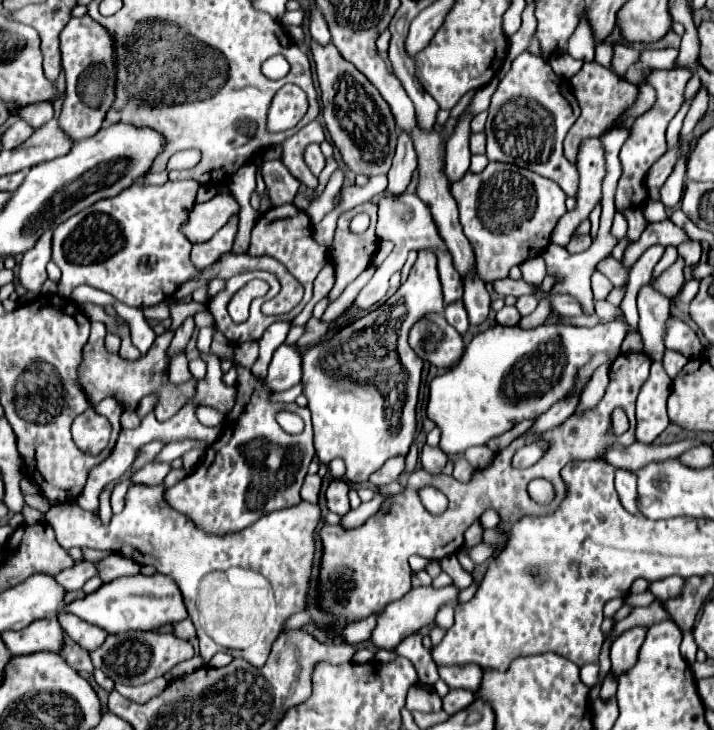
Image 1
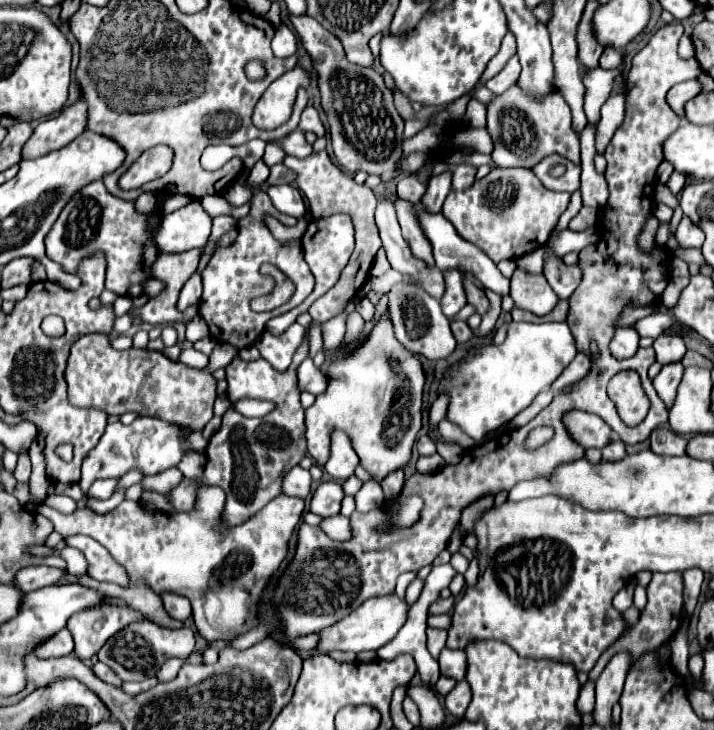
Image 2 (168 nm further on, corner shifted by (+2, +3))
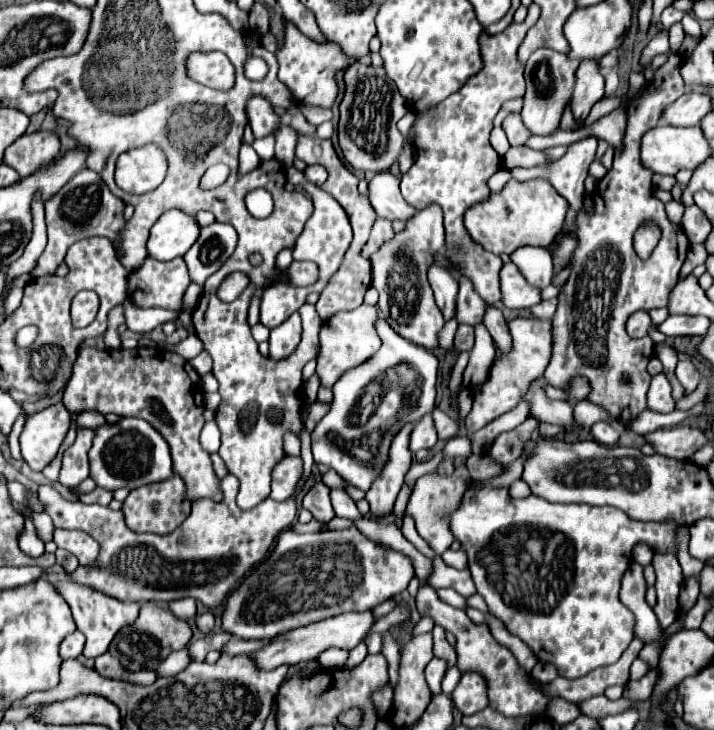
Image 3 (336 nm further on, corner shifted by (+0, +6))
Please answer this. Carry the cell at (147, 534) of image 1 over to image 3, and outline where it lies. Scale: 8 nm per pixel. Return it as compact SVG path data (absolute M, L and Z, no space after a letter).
M232 474L222 480L222 492L224 492L224 502L220 506L214 506L210 500L198 500L192 506L192 514L182 522L180 528L176 528L172 534L158 536L158 534L132 532L124 524L124 518L122 518L120 510L110 510L108 506L100 506L100 504L66 502L52 486L38 486L38 496L44 502L46 512L54 520L56 528L84 530L100 544L100 554L98 554L98 558L94 560L92 566L78 566L78 570L66 572L70 582L88 586L96 592L118 598L122 602L148 602L148 600L152 600L152 602L168 604L172 600L190 596L190 598L200 600L208 608L222 606L226 594L232 588L236 588L238 580L246 574L246 570L266 558L266 554L270 552L278 532L288 528L296 518L296 502L294 500L274 502L272 498L266 498L262 504L258 504L250 512L240 510L236 506L236 500L234 500L234 496L236 496L236 478Z

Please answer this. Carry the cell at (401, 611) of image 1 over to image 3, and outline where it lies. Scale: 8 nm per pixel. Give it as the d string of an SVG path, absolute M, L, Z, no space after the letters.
M370 612L366 614L340 614L340 616L334 616L334 618L326 618L326 620L320 620L320 622L314 622L314 624L308 624L308 626L300 626L300 628L294 628L294 630L288 630L288 632L282 632L274 638L268 640L268 644L256 652L248 652L246 656L256 664L256 668L260 670L272 670L276 666L302 666L310 660L316 660L320 652L324 652L326 648L330 646L338 646L338 648L344 648L344 650L350 650L354 648L354 644L362 642L366 632L370 630L370 626L374 624L374 618Z

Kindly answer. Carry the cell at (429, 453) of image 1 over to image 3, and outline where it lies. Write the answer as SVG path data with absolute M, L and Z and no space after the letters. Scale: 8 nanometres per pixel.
M426 414L422 416L416 424L414 424L414 430L410 432L410 452L414 454L416 450L422 450L422 448L432 448L436 444L436 428L434 428L434 422L432 422L432 416Z

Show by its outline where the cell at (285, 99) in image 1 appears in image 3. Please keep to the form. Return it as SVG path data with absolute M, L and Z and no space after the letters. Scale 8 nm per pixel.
M284 20L284 44L276 52L280 72L278 78L286 88L292 92L296 104L302 106L320 106L320 108L332 108L338 98L338 80L336 72L346 70L350 62L356 62L356 58L348 56L340 44L336 42L314 42L312 38L304 36L290 20Z

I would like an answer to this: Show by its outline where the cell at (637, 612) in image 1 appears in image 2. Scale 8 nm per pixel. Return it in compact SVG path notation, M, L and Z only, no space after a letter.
M654 573L652 581L648 585L648 603L640 613L640 619L636 625L628 627L598 659L598 663L594 665L594 669L590 671L590 679L598 679L602 669L606 667L606 663L612 659L614 653L618 651L630 651L632 659L636 661L636 657L640 657L646 651L652 651L660 645L664 645L678 629L680 623L680 615L682 615L682 573Z

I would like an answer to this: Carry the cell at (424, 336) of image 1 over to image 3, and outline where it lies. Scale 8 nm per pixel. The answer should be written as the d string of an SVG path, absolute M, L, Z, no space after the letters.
M428 206L426 210L416 212L402 232L396 232L392 240L384 242L372 256L372 286L378 290L380 300L380 316L398 332L402 338L422 346L422 348L438 348L438 330L444 326L444 318L440 308L434 302L432 288L428 284L428 268L434 264L434 256L444 246L444 226L442 226L442 210L436 206Z

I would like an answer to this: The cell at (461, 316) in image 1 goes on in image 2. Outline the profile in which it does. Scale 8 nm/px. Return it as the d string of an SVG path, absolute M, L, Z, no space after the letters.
M452 321L450 327L452 327L456 341L470 341L474 337L474 331L466 325L466 321Z

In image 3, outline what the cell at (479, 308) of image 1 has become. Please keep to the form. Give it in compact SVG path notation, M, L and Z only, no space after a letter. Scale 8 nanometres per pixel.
M476 326L476 344L470 350L470 360L464 370L464 386L484 382L496 360L496 346L486 330L486 326Z

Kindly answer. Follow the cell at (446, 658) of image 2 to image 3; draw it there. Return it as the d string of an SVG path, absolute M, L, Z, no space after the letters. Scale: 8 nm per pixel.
M434 626L432 628L432 638L434 638L434 656L444 658L448 662L448 666L452 668L456 664L456 650L454 650L454 646L448 644L446 632L440 626Z

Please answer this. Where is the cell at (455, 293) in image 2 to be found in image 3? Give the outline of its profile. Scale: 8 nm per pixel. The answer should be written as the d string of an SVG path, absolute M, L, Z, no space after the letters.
M460 278L460 292L458 292L458 310L456 310L456 320L460 324L482 324L482 318L486 314L488 304L478 298L478 294L474 294L474 288Z

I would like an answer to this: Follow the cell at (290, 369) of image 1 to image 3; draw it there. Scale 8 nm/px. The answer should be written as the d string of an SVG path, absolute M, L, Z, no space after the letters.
M292 314L286 322L270 330L270 358L282 360L288 354L292 354L300 342L302 326L300 326L300 314Z

